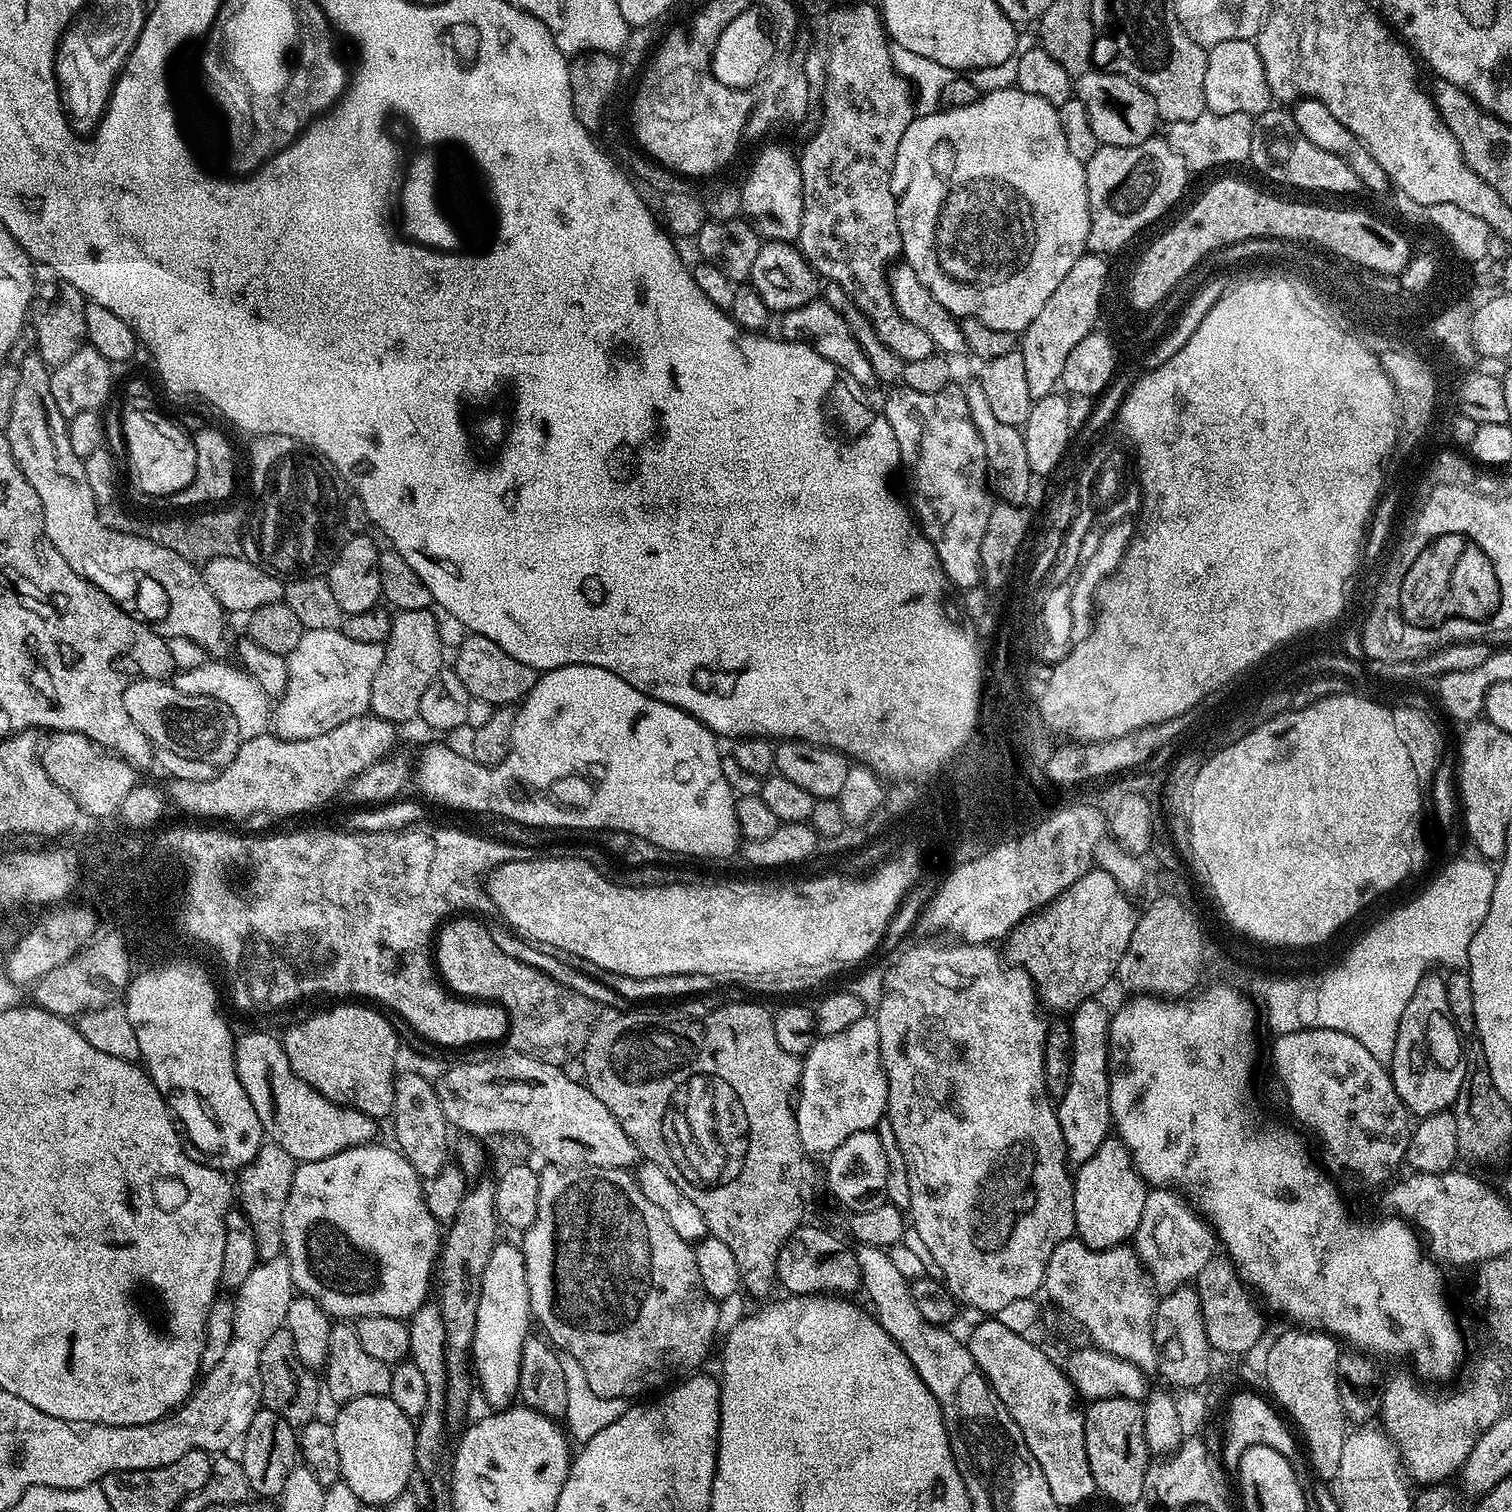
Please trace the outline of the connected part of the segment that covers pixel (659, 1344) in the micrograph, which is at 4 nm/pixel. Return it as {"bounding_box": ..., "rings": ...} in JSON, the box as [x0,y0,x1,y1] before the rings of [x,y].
{"bounding_box":[522,1164,718,1400],"rings":[[[548,1164],[539,1169],[540,1185],[538,1186],[538,1218],[523,1233],[522,1247],[524,1250],[524,1269],[530,1294],[530,1306],[535,1323],[540,1323],[543,1335],[552,1347],[563,1355],[574,1358],[578,1366],[582,1366],[582,1374],[586,1374],[586,1383],[598,1398],[618,1398],[624,1400],[628,1396],[640,1398],[643,1392],[655,1393],[669,1387],[670,1382],[679,1381],[696,1368],[708,1356],[712,1348],[712,1339],[717,1339],[718,1326],[717,1301],[706,1294],[702,1286],[702,1278],[698,1278],[698,1262],[693,1245],[689,1241],[678,1238],[674,1226],[670,1226],[668,1215],[636,1185],[636,1177],[631,1171],[622,1168],[561,1168],[558,1164]]]}

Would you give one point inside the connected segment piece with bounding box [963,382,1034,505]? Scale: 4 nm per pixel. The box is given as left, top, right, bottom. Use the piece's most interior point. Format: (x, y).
(1009, 470)

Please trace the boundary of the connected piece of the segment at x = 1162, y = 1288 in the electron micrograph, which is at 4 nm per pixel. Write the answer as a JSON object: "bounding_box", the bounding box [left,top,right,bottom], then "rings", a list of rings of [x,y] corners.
{"bounding_box":[1134,1187,1218,1293],"rings":[[[1153,1187],[1146,1198],[1146,1206],[1142,1206],[1142,1222],[1138,1222],[1138,1230],[1134,1237],[1134,1251],[1148,1271],[1153,1285],[1161,1293],[1173,1292],[1175,1288],[1191,1285],[1196,1275],[1207,1269],[1210,1258],[1217,1255],[1218,1237],[1212,1225],[1179,1191]]]}

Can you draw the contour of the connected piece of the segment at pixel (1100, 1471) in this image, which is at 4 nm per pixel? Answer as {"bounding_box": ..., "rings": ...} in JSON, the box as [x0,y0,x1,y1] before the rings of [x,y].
{"bounding_box":[1084,1396,1150,1506],"rings":[[[1119,1396],[1105,1400],[1091,1401],[1084,1408],[1084,1437],[1086,1438],[1086,1458],[1090,1462],[1090,1474],[1094,1474],[1097,1493],[1116,1504],[1131,1506],[1144,1492],[1144,1479],[1148,1473],[1150,1453],[1144,1433],[1144,1410],[1137,1401]]]}

